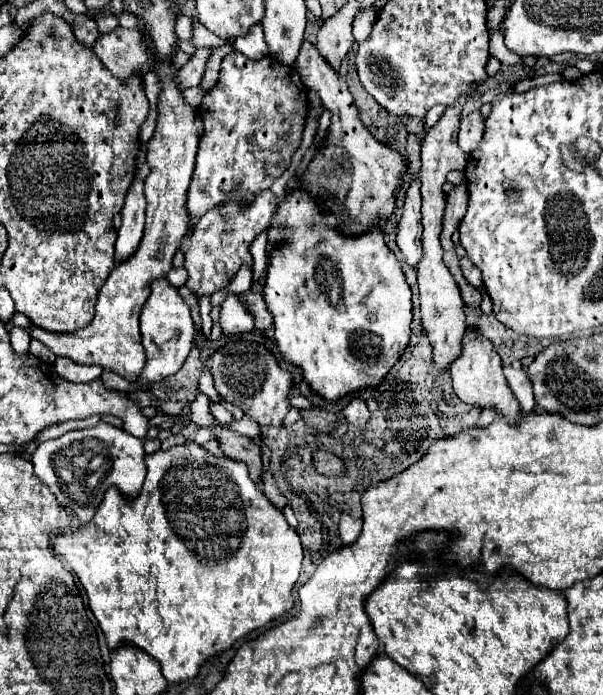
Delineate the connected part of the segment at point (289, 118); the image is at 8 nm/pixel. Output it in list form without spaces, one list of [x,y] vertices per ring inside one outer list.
[[[237,50],[225,56],[221,62],[219,82],[205,94],[203,102],[197,108],[203,118],[205,132],[199,142],[195,172],[187,194],[187,210],[191,220],[197,220],[207,210],[221,202],[227,202],[229,198],[249,202],[255,198],[255,194],[269,188],[287,170],[293,152],[301,144],[307,106],[307,90],[303,82],[293,76],[291,66],[281,66],[281,62],[269,56],[251,60]]]

